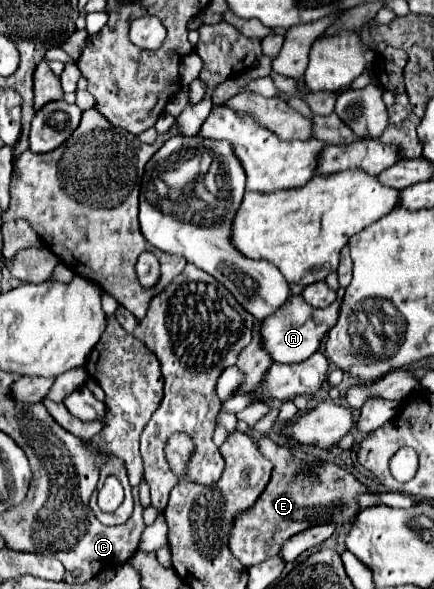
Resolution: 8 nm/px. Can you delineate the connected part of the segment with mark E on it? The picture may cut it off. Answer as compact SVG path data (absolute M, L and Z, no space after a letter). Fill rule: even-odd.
M266 436L258 440L258 446L260 452L264 452L264 456L268 456L270 462L274 464L270 484L264 488L262 496L256 500L252 508L240 512L234 518L234 528L230 530L228 536L230 552L246 568L260 564L270 556L276 556L282 544L290 536L310 526L326 524L326 522L334 522L334 524L352 522L352 518L360 510L354 498L366 492L364 486L352 474L348 474L344 468L332 462L324 462L322 466L312 466L312 468L302 466L298 460L292 458L292 454L284 446L274 444Z

